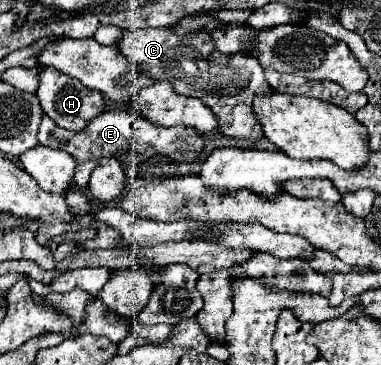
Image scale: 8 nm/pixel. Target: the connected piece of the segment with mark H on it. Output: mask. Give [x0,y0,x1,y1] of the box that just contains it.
[37,66,105,132]

